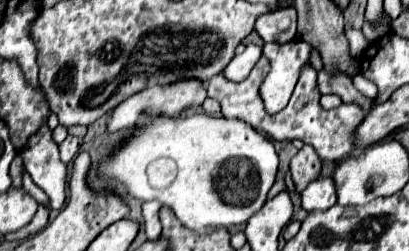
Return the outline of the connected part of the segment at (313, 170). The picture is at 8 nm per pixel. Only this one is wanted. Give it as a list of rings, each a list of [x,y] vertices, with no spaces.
[[[304,143],[302,149],[298,149],[298,153],[290,161],[290,173],[296,183],[296,189],[304,191],[306,185],[320,175],[320,169],[322,169],[322,161],[318,153],[308,143]]]

